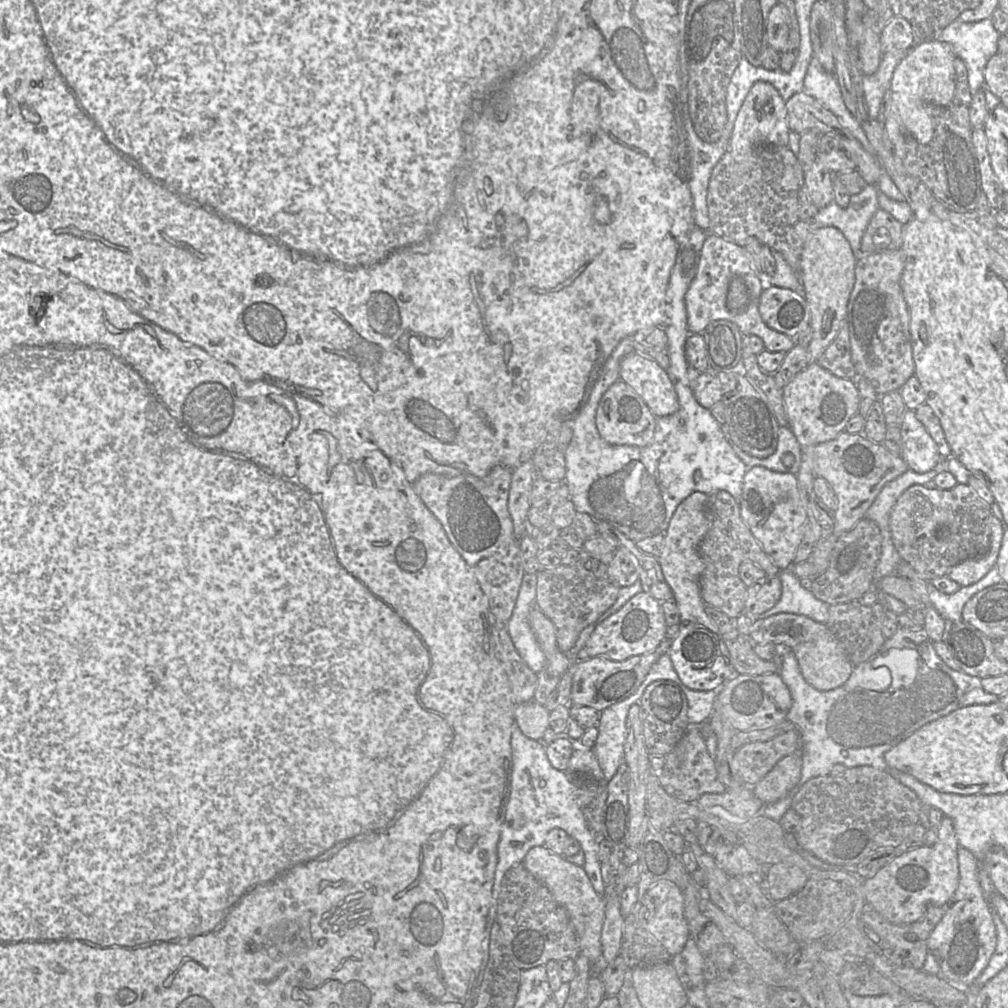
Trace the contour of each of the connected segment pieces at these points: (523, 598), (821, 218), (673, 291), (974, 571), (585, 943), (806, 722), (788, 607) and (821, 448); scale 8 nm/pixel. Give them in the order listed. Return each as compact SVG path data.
M525 573L507 629L522 660L538 674L545 670L546 657L529 624L529 614L535 606L536 585L536 574Z
M866 185L856 195L851 195L846 208L840 207L834 200L827 206L818 209L816 225L821 227L835 227L842 232L856 256L860 258L861 240L867 225L879 209L877 189L875 185Z
M684 250L678 254L670 271L665 292L667 303L662 306L663 322L660 326L657 326L663 329L668 337L667 353L670 358L670 365L667 373L677 393L679 409L672 415L656 417L654 437L644 447L614 446L605 442L596 428L596 409L604 393L620 379L620 365L622 361L622 359L607 358L596 373L587 401L575 416L573 437L565 451L566 476L564 482L568 485L570 499L573 501L576 511L587 513L594 520L607 522L634 543L658 534L664 534L677 506L693 492L711 495L718 491L726 491L739 502L742 497L744 475L748 468L763 466L774 472L791 473L796 476L801 463L801 446L789 427L780 425L777 448L772 455L767 458L757 458L743 451L738 446L732 446L728 441L727 424L720 426L711 412L696 401L693 390L689 386L687 378L689 365L685 357L685 343L690 335L687 327L685 294L695 277L696 269L684 271L683 253Z
M990 515L990 547L983 557L971 559L953 567L947 574L948 578L957 582L961 587L970 586L981 580L996 566L997 558L1003 539L1003 528L1000 521Z
M544 846L532 847L522 861L523 867L539 880L566 910L577 934L580 953L595 963L602 955L601 932L605 918L603 896L594 890L583 867L571 863Z
M901 627L885 640L870 660L855 665L848 680L835 689L820 691L811 686L803 677L792 652L781 657L778 674L791 694L792 705L786 720L796 725L795 731L802 738L802 770L798 783L783 798L764 806L761 813L775 821L780 821L791 808L793 797L804 783L814 777L828 776L835 764L843 764L847 768L868 765L888 771L890 768L884 759L887 751L929 722L963 707L959 703L963 695L974 687L981 687L980 678L948 667L934 650L933 642L923 629L910 631Z
M780 571L778 577L782 585L779 601L770 610L754 617L765 619L779 613L791 613L826 624L829 616L829 604L819 600L810 590L804 588L800 579L792 572Z
M843 431L836 438L814 446L813 473L827 481L838 500L831 534L815 543L807 560L816 567L818 573L823 573L828 567L830 554L837 539L852 530L865 517L884 485L908 470L900 455L892 453L881 443L875 443L863 434Z

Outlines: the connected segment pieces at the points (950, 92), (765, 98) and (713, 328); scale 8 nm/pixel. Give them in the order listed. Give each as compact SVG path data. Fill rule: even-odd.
M927 40L917 42L898 64L889 87L891 104L884 122L884 129L892 143L903 134L912 135L922 145L932 140L937 110L949 105L954 96L955 59L949 43Z
M756 82L748 92L733 124L729 140L732 155L751 154L762 145L788 146L790 129L785 101L768 82Z
M728 320L709 323L702 332L705 341L708 372L732 372L742 361L743 333Z

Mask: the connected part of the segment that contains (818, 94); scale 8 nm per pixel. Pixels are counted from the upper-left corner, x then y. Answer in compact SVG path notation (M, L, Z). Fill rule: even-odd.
M812 59L807 69L803 91L830 110L867 153L876 155L859 121L846 108L835 74L825 71L815 59Z

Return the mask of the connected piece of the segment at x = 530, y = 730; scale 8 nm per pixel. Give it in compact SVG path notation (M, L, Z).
M532 699L515 705L514 721L526 737L541 740L549 728L549 714L550 710Z

